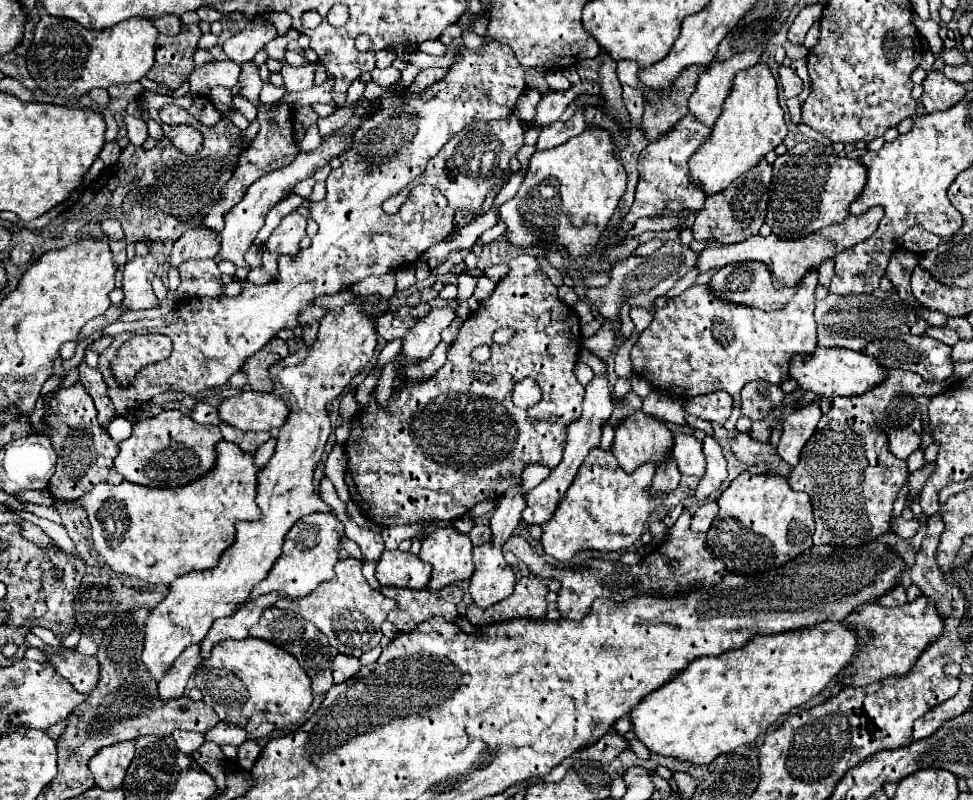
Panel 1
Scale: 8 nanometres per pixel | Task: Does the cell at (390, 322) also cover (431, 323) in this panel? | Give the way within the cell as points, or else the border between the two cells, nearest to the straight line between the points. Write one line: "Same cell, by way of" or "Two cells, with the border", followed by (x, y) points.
Two cells, with the border (402, 338), (421, 317), (425, 317), (432, 309)

